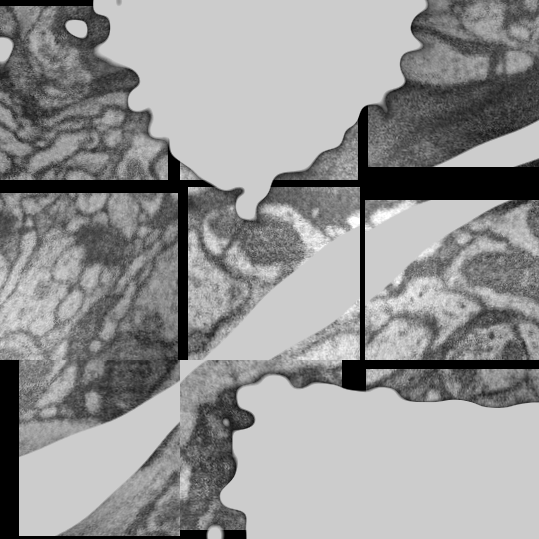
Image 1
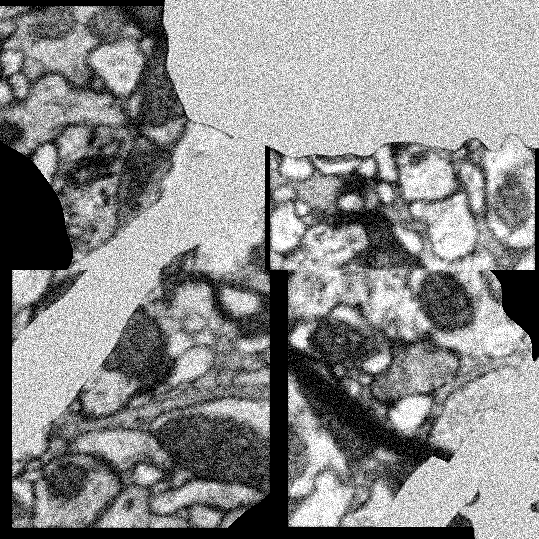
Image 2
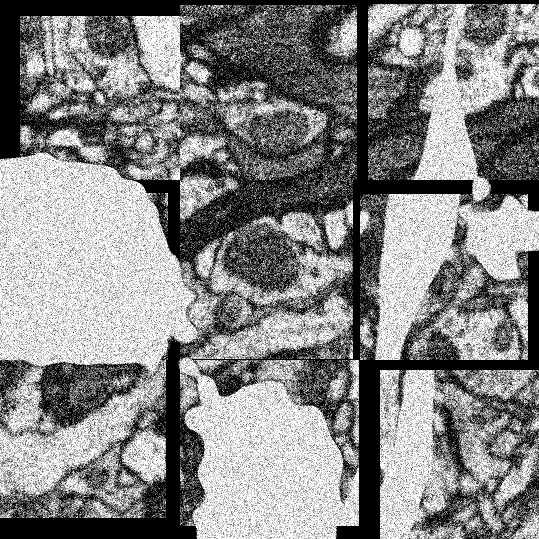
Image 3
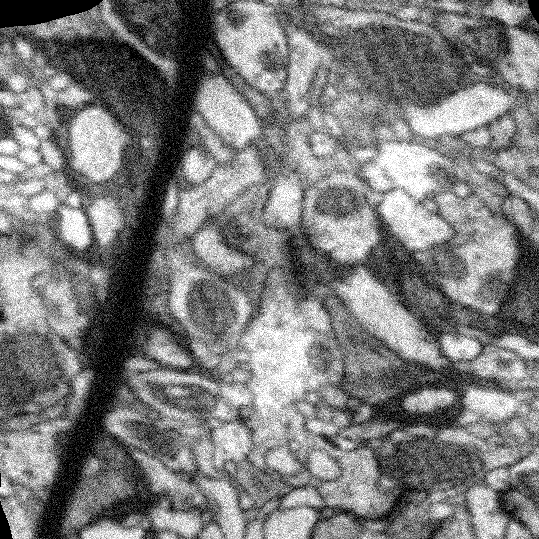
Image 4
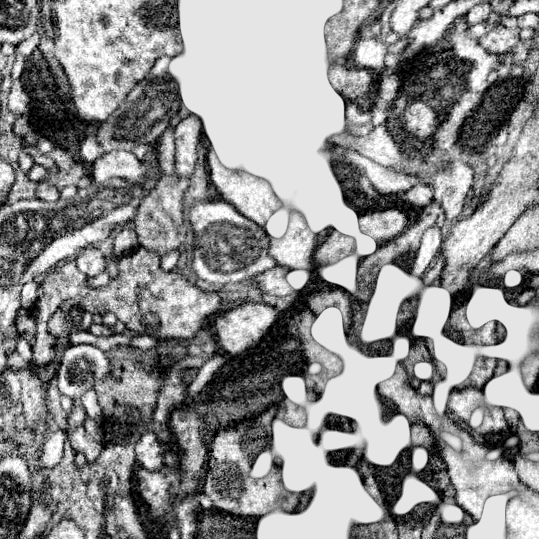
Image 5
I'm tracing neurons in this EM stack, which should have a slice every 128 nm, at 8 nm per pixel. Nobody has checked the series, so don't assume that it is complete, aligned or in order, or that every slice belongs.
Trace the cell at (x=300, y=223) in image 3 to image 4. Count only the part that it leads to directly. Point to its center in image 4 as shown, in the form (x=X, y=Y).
(x=196, y=166)

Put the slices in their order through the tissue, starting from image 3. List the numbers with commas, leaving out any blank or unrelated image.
3, 1, 4, 5, 2

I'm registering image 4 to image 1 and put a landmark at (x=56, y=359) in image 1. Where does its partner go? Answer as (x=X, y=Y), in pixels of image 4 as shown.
(x=381, y=426)

